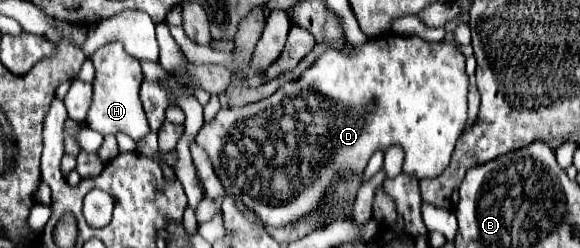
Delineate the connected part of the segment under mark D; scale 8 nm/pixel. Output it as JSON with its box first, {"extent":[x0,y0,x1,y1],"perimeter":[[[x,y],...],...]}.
{"extent":[195,31,467,227],"perimeter":[[[393,31],[383,33],[379,37],[373,37],[365,43],[357,43],[353,45],[351,53],[341,53],[339,49],[329,49],[325,51],[309,69],[305,69],[305,73],[297,79],[297,81],[289,81],[285,85],[281,85],[271,97],[255,101],[255,103],[247,103],[241,107],[223,107],[219,109],[219,113],[215,115],[215,119],[207,121],[195,143],[205,149],[205,153],[209,155],[209,161],[213,165],[213,171],[217,173],[219,181],[223,183],[225,191],[235,195],[239,201],[243,201],[251,211],[255,211],[259,215],[259,219],[265,225],[271,227],[287,227],[293,225],[295,221],[315,213],[321,209],[323,199],[327,195],[327,191],[333,187],[333,183],[339,177],[347,177],[353,179],[355,175],[363,173],[369,157],[375,151],[385,151],[391,145],[399,145],[405,153],[405,161],[403,161],[403,173],[407,175],[415,175],[417,179],[423,177],[437,177],[443,173],[443,169],[449,165],[449,157],[453,153],[455,141],[459,139],[459,135],[465,131],[467,125],[467,71],[465,71],[465,55],[459,51],[459,47],[455,45],[455,41],[439,41],[439,43],[429,43],[423,41],[417,35],[397,35]]]}

